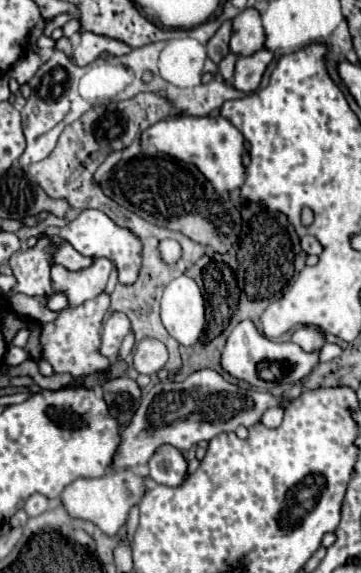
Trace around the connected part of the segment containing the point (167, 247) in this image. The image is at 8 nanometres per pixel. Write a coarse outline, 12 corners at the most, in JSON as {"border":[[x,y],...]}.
{"border":[[175,239],[159,243],[159,257],[163,263],[177,263],[181,245]]}

